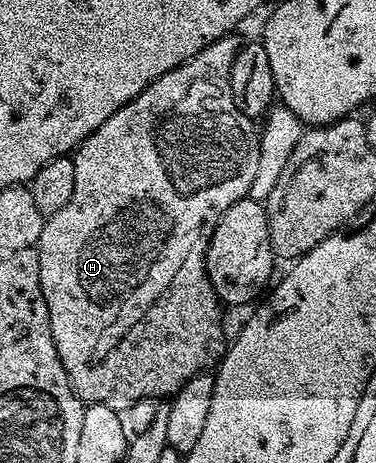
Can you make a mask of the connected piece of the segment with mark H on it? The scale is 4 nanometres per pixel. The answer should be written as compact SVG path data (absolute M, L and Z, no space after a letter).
M230 32L223 38L215 39L210 46L204 46L195 57L159 76L141 95L116 110L94 134L88 134L72 155L75 192L71 192L71 200L67 200L65 207L55 212L55 216L42 221L39 236L39 284L47 304L51 336L55 340L59 360L82 403L101 402L120 412L140 398L161 400L164 394L176 394L187 380L208 371L222 357L223 343L226 341L225 330L221 327L223 303L207 276L205 253L221 214L227 212L231 204L248 195L251 180L255 180L255 172L259 169L259 148L263 144L258 127L253 127L256 126L254 119L239 112L231 92L229 69L243 45L242 39L237 39L237 36Z

